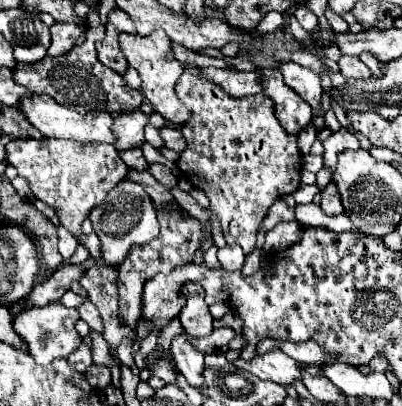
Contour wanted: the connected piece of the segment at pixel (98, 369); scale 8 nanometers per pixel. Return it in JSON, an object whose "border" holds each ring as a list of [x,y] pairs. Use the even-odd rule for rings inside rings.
{"border":[[[91,366],[84,377],[93,388],[98,390],[105,389],[111,384],[111,372],[105,366]]]}

